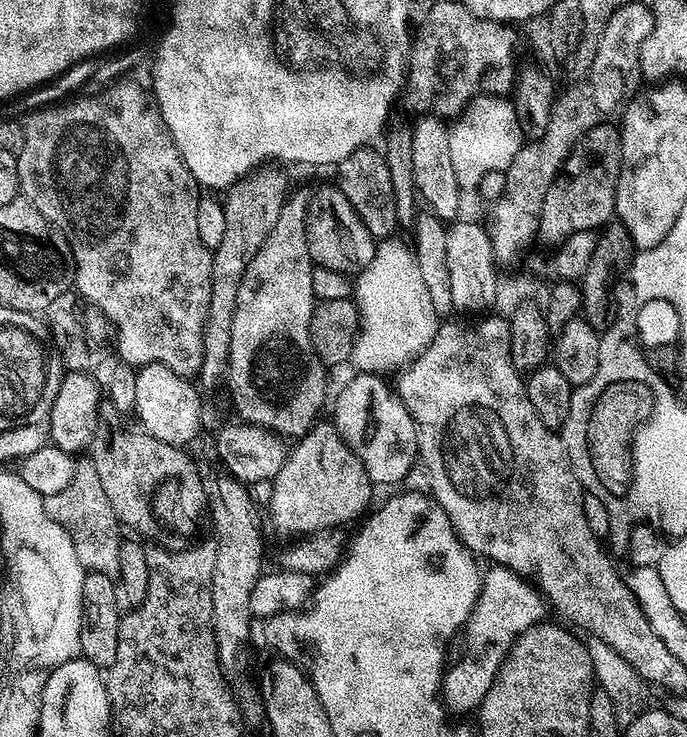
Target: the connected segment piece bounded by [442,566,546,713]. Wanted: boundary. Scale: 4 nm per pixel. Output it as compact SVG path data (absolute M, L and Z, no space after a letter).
M492 566L489 569L489 572L487 569L483 573L480 596L476 599L476 605L466 625L468 653L444 673L442 696L453 713L468 712L471 708L472 711L479 709L480 703L486 698L490 686L504 665L504 659L515 644L516 637L545 619L545 597L536 590L529 594L525 577L518 572L511 572L509 568Z

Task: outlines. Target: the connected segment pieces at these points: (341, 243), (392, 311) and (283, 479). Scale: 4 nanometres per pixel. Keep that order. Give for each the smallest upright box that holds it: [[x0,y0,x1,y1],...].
[[306,186,374,272],[350,238,442,374],[271,422,374,534]]

